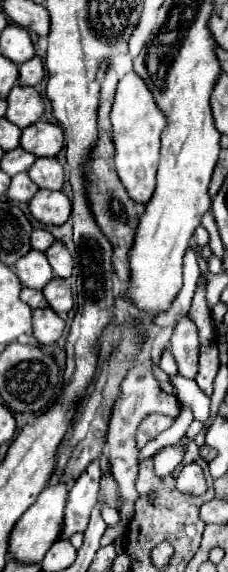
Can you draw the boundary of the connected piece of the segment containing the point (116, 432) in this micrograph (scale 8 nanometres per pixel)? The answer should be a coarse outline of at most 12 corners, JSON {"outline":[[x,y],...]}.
{"outline":[[152,362],[132,366],[112,406],[106,450],[118,506],[138,500],[134,436],[150,414],[176,420]]}

